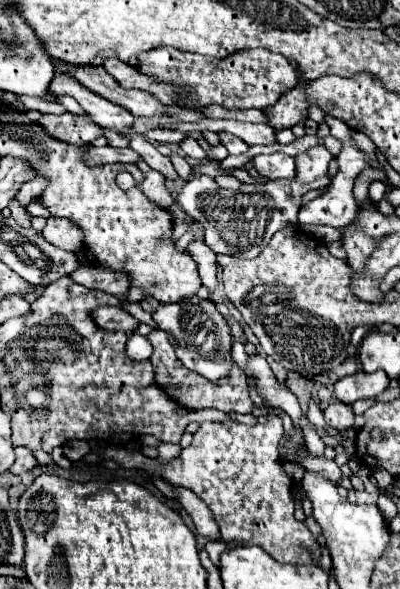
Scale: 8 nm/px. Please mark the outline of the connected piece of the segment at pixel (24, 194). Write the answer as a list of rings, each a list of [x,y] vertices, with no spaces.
[[[42,175],[34,177],[34,181],[28,181],[28,183],[22,185],[22,189],[16,195],[16,201],[20,201],[22,205],[30,205],[34,199],[38,199],[42,195],[46,185],[48,185],[46,177],[42,177]]]

